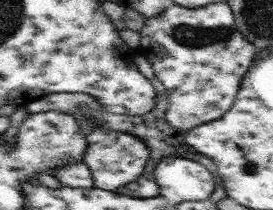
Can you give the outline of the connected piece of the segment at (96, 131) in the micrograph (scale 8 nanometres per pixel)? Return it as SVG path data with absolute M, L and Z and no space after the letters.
M95 124L87 138L87 149L84 162L93 173L94 187L101 190L113 191L125 187L135 179L139 179L151 155L149 146L141 138L125 132L105 128Z

